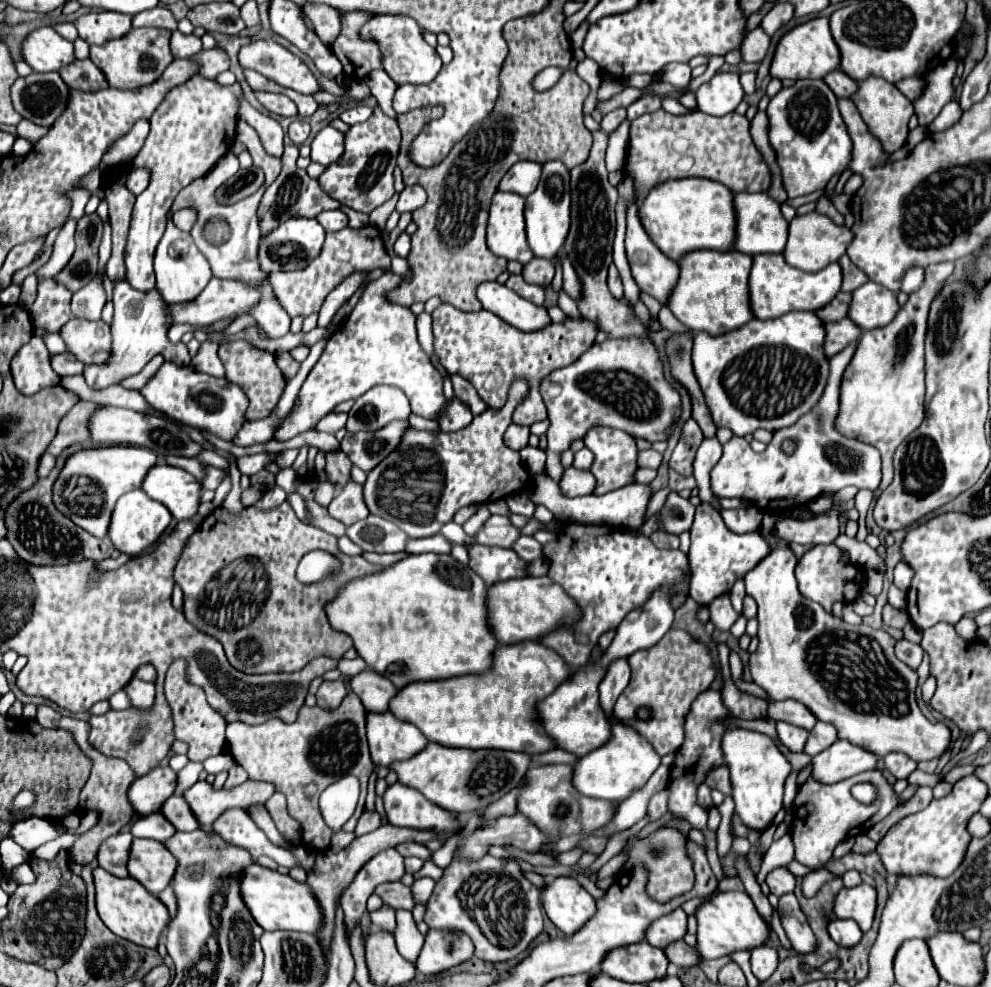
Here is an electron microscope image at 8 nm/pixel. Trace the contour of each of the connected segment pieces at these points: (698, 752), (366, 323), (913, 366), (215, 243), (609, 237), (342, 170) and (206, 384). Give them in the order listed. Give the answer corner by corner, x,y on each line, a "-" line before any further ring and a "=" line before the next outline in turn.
708,689
704,693
700,693
694,703
690,705
690,711
684,719
684,743
678,749
674,763
670,765
670,777
668,777
668,813
686,819
692,827
700,829
704,833
706,839
706,855
713,873
716,873
717,879
722,879
722,868
717,853
716,833
712,833
706,827
706,819
708,813
706,809
702,809
698,805
696,799
696,791
698,785
706,781
708,773
714,767
722,767
724,763
724,753
722,753
722,735
726,733
728,727
732,727
732,723
728,723
728,717
732,717
732,713
728,711
728,707
722,701
722,689
=
384,273
380,279
372,281
364,293
360,295
356,307
352,309
352,313
348,315
348,319
344,321
342,327
338,327
332,337
328,339
324,353
320,357
320,361
314,365
314,369
310,371
308,379
304,381
302,389
300,389
300,405
294,407
286,421
280,425
280,429
276,431
276,439
278,441
286,441
296,437
298,433
304,433
308,429
312,429
324,415
328,415
338,403
348,401
348,399
358,399
360,395
364,395
368,389
376,387
376,385
394,385
400,387
406,397
410,399
412,405
412,413
426,417
426,419
434,419
438,421
448,399
444,397
442,391
442,375
438,373
438,369
430,363
430,357
424,353
424,349
418,343
418,335
416,335
416,317
408,307
396,305
386,301
384,293
392,291
394,287
398,287
398,279
402,279
396,273
=
950,261
936,263
926,267
924,283
918,291
914,291
906,305
902,305
894,317
892,323
864,331
858,343
858,349
854,353
854,359
850,361
850,367
846,367
846,375
842,381
842,403
840,403
840,415
838,415
838,431
844,435
850,435
854,439
864,439
864,443
870,443
878,447
882,453
882,483
880,489
874,491
880,495
890,485
890,479
894,475
892,471
892,455
896,447
910,435
924,419
924,339
926,339
926,327
928,327
928,311
936,295
942,291
946,279
952,275
954,265
=
230,151
226,153
202,179
196,179
186,189
182,189
174,201
174,207
192,207
196,211
196,223
192,227
194,241
198,249
208,259
214,277
220,279
264,279
266,273
258,271
258,239
260,239
260,219
258,219
258,205
266,191
266,185
262,185
254,195
234,203
224,205
216,199
216,189
222,185
222,181
230,179
238,171
238,159
=
598,129
592,133
594,143
590,149
588,159
572,169
572,205
570,205
570,231
564,241
562,251
572,261
578,279
582,283
582,293
576,301
578,311
594,319
600,325
600,331
604,331
608,337
630,337
630,335
646,335
644,325
636,319
634,311
612,297
606,285
608,267
612,263
612,241
614,241
614,205
618,201
618,191
608,183
608,171
604,167
604,153
608,147
608,135
=
376,105
374,113
368,121
352,125
344,135
344,153
338,161
324,169
318,177
320,187
336,201
346,207
352,207
360,213
370,213
384,201
394,195
394,179
392,171
396,167
396,155
400,147
400,129
396,119
382,113
=
164,361
152,379
140,389
140,393
152,409
192,427
204,427
226,441
234,439
244,423
246,395
242,395
242,389
228,385
226,379
216,379
212,375
194,371
192,367
180,367
172,361

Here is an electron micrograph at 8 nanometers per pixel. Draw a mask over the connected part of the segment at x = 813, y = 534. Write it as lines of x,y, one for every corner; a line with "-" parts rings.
844,487
832,495
832,507
826,513
814,515
810,519
788,519
780,517
774,529
778,539
788,543
800,545
818,545
818,543
832,543
840,533
840,513
842,503
854,499
858,487

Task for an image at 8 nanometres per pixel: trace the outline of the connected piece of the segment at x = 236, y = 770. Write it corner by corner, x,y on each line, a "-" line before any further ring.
236,764
228,771
228,778
224,784
224,787
227,789
235,787
242,784
247,779
248,774
246,771
244,771
242,767

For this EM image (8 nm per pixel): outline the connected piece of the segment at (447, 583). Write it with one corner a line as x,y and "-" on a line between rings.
408,555
380,573
352,579
334,599
324,605
332,629
346,633
354,641
356,653
366,665
380,675
386,675
398,689
412,681
448,679
466,673
482,673
492,665
492,653
498,641
486,625
486,583
468,567
458,563
452,555

